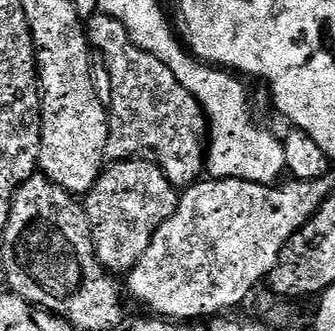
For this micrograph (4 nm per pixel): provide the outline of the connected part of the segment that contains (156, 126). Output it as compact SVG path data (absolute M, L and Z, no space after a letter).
M136 44L136 46L124 46L116 54L116 67L111 67L110 77L113 87L118 88L118 98L120 94L120 118L124 122L128 122L128 130L132 134L137 134L136 142L144 150L153 150L156 153L154 156L155 161L158 163L159 168L164 171L165 177L169 183L182 186L181 188L188 188L193 185L205 173L206 170L206 151L204 152L204 146L206 150L206 143L210 138L210 125L209 120L206 117L204 107L201 106L200 101L192 95L186 88L182 86L178 76L174 74L162 60L158 60L150 52L146 52L143 45Z

